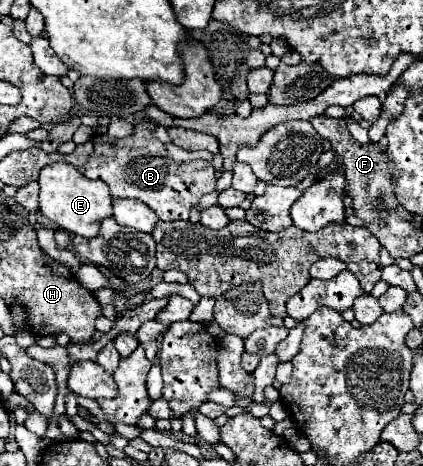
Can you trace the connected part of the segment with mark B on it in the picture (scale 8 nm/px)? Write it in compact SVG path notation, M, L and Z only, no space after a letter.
M154 122L136 124L134 134L126 138L112 138L108 134L94 136L94 152L84 164L84 176L102 180L110 188L112 198L136 198L150 206L160 220L188 220L190 208L198 200L214 192L214 168L206 160L174 162L160 140L154 138Z

